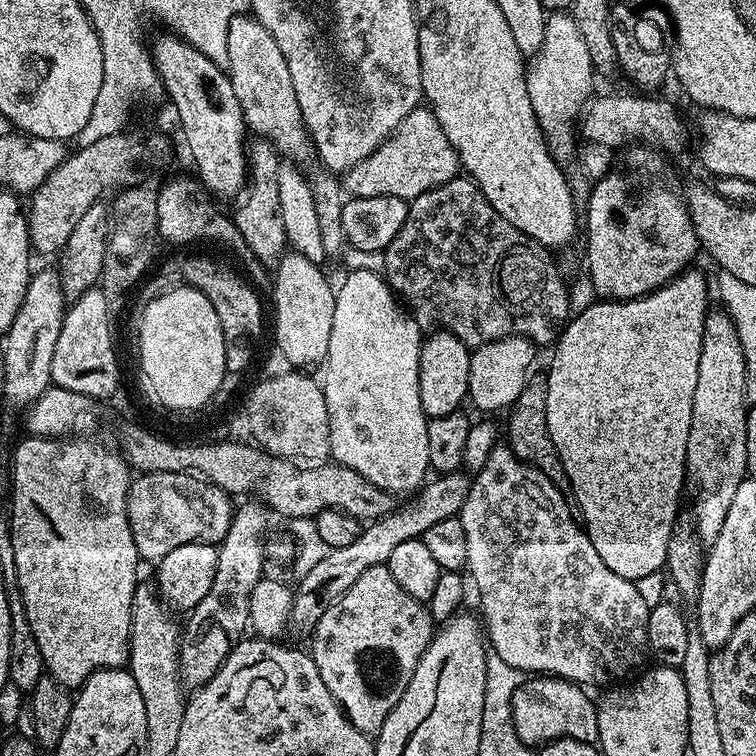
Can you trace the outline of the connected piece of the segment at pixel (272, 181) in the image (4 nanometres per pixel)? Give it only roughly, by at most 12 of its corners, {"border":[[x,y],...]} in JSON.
{"border":[[256,138],[230,219],[255,263],[289,251],[278,195],[282,157]]}

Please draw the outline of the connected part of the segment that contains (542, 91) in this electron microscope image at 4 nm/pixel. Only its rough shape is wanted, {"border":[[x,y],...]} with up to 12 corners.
{"border":[[547,17],[527,94],[550,154],[577,155],[594,69],[579,24]]}

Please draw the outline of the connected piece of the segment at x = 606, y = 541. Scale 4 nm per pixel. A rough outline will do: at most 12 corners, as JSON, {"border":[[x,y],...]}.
{"border":[[708,280],[575,313],[546,426],[643,582],[686,492]]}

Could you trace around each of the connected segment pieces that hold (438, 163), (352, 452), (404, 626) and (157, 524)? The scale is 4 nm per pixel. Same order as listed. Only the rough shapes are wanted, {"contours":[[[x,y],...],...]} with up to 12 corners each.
{"contours":[[[431,107],[343,173],[349,197],[410,202],[461,166]],[[379,271],[335,289],[331,459],[393,494],[430,472],[422,328]],[[370,566],[322,614],[310,655],[376,734],[433,635],[427,603]],[[190,472],[128,488],[141,561],[226,538],[233,497]]]}

